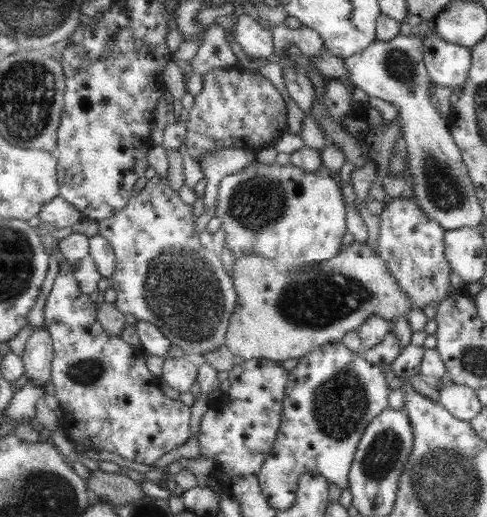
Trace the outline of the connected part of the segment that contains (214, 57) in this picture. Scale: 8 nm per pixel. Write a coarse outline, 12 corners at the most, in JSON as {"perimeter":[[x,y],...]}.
{"perimeter":[[217,18],[210,21],[188,76],[238,66],[239,59]]}

